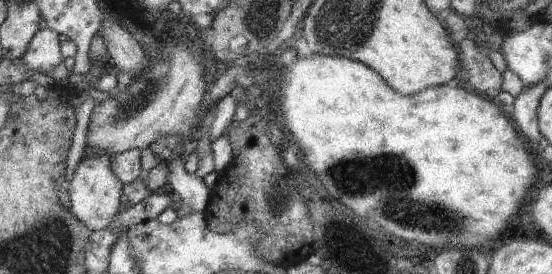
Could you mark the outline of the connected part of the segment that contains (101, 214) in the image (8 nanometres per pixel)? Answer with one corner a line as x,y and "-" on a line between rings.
85,152
77,166
73,180
64,185
69,193
70,211
79,222
84,223
91,233
109,227
109,223
118,213
121,202
123,184
113,174
110,158
110,156
101,154
97,157
89,157

